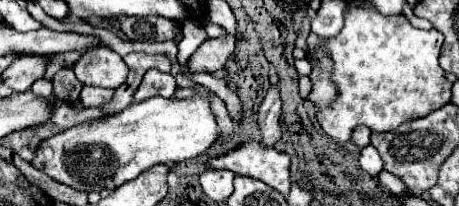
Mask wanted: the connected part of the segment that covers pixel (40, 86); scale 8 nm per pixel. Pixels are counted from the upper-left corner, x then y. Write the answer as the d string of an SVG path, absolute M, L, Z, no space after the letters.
M37 79L37 81L33 83L31 91L33 91L35 95L39 95L39 97L53 97L53 85L51 85L51 81L47 81L47 79Z

